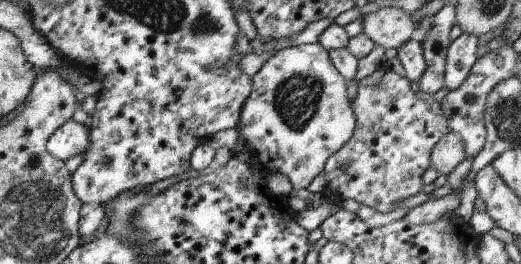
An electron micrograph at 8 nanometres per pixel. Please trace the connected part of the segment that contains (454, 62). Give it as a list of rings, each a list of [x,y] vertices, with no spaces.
[[[463,32],[450,43],[445,66],[445,86],[456,90],[468,78],[470,70],[478,60],[479,36]]]

